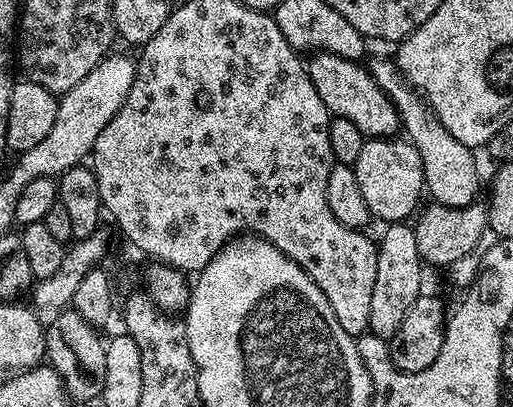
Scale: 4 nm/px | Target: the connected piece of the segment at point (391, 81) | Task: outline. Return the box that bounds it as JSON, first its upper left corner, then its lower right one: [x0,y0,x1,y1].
[367,57,478,208]

